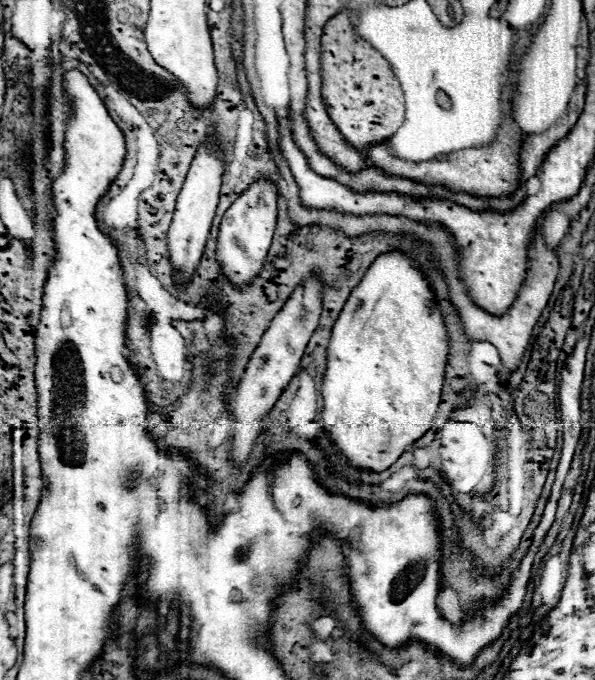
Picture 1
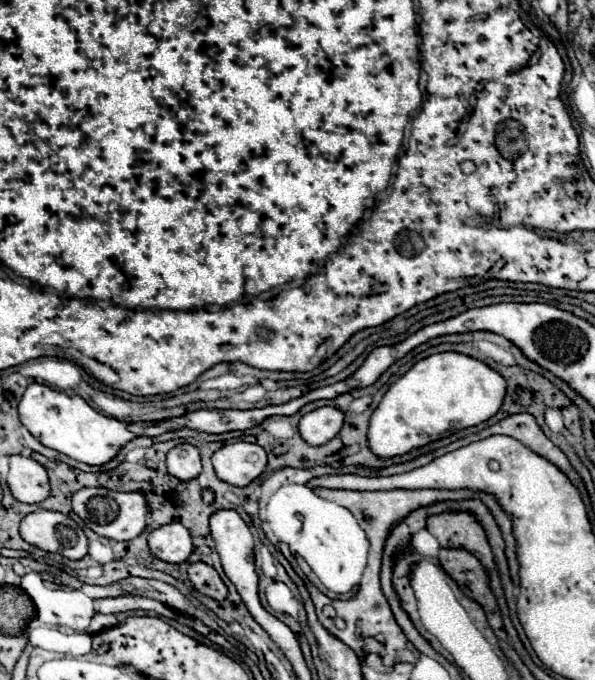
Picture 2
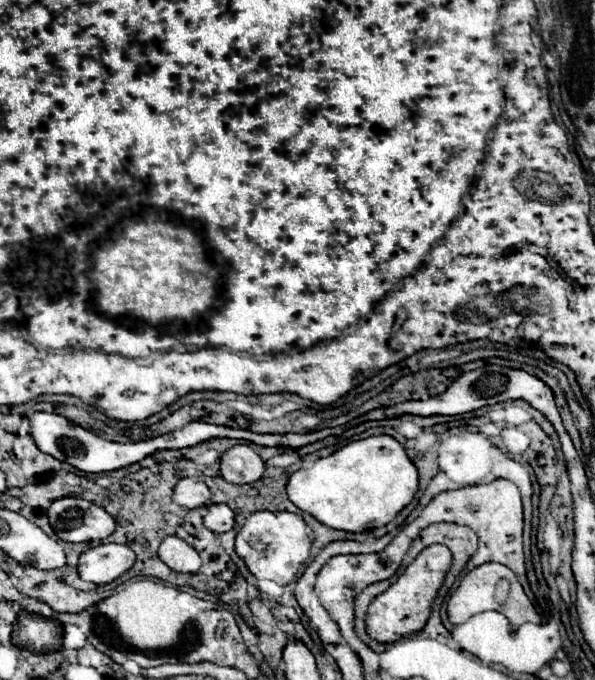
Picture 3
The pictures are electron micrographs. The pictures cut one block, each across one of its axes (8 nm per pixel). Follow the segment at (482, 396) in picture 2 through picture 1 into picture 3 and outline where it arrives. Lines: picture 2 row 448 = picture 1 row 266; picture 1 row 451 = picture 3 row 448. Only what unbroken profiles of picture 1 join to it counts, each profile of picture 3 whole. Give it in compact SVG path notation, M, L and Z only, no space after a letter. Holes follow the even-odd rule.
M382 434L350 442L310 468L294 472L286 490L288 498L318 522L338 530L364 532L388 524L412 502L418 490L418 468L396 438Z

